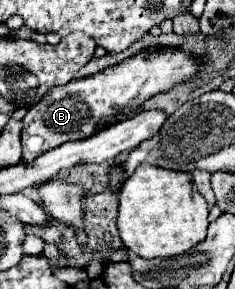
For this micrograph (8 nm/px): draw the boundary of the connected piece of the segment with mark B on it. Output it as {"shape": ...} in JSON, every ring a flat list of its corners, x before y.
{"shape":[[165,46,165,48,151,48,139,52,121,64,109,66,103,72,97,72,87,78,71,80,63,88,53,88,43,96,35,106,31,106,25,114,23,130,21,130,21,144,23,144,23,162,33,162,43,152,61,146,69,140,79,140,93,136,99,124,107,124,117,116,127,116,133,110,141,108,145,100,153,98,155,94,169,92,173,86,181,82,193,80,201,70,201,60,181,46]]}

